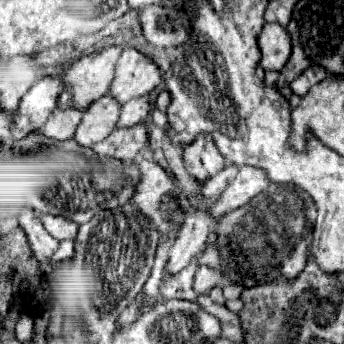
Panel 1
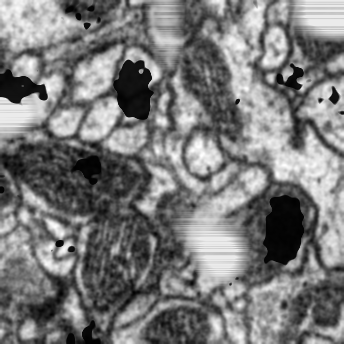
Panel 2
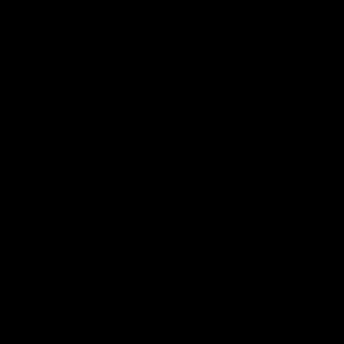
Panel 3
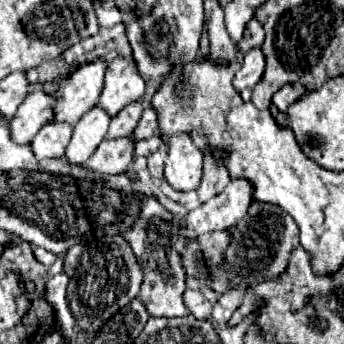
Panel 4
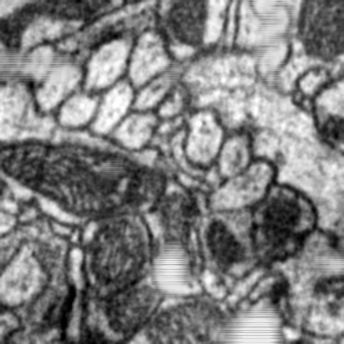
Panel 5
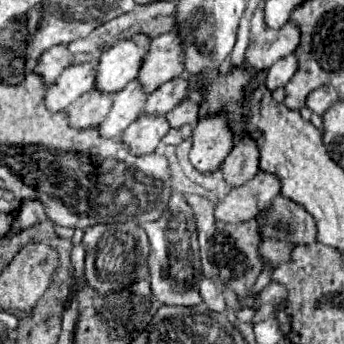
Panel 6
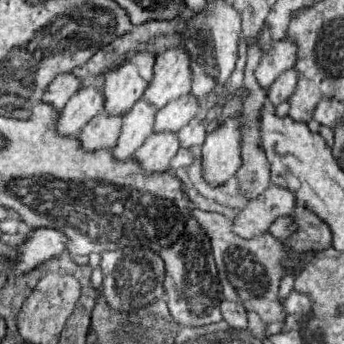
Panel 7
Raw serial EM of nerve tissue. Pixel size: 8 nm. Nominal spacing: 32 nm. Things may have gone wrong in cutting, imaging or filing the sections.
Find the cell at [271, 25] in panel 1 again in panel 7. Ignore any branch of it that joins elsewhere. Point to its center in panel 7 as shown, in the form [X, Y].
[284, 87]

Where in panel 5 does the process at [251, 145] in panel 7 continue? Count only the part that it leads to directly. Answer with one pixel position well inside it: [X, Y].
[234, 158]

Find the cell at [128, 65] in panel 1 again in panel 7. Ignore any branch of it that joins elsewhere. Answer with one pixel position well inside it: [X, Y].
[172, 80]

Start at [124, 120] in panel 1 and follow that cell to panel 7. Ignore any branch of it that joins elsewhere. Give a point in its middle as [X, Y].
[179, 113]

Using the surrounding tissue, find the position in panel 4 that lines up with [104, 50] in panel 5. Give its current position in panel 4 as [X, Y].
[80, 74]

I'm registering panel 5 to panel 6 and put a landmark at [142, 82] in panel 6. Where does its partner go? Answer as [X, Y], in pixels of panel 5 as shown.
[134, 75]

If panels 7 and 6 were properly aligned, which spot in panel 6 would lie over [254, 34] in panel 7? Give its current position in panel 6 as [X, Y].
[255, 19]

